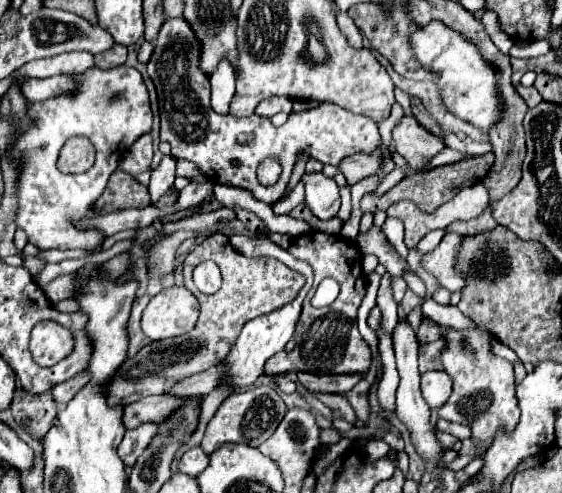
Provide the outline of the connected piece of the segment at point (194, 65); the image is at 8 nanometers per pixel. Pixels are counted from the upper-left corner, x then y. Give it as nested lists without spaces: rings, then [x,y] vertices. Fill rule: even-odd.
[[[168,18],[156,38],[154,44],[154,54],[148,62],[148,76],[152,78],[156,92],[158,92],[158,106],[160,106],[160,140],[168,142],[172,146],[172,156],[174,158],[184,158],[194,162],[210,182],[218,182],[218,184],[228,184],[234,188],[244,188],[248,192],[254,194],[254,198],[266,202],[266,204],[274,204],[280,200],[280,196],[284,194],[290,174],[294,170],[294,164],[300,156],[308,156],[314,158],[323,164],[338,166],[342,158],[358,154],[358,152],[376,152],[380,146],[380,134],[378,134],[378,126],[374,120],[366,118],[366,116],[358,116],[352,114],[336,104],[322,104],[318,108],[312,110],[304,110],[304,112],[296,112],[290,114],[286,124],[276,128],[272,126],[270,118],[252,114],[248,118],[234,118],[234,116],[222,116],[216,114],[210,108],[210,78],[204,76],[198,70],[200,64],[200,44],[190,28],[190,24],[184,18]],[[268,156],[276,156],[282,162],[282,176],[274,186],[262,186],[256,178],[256,168],[258,164],[268,158]]]

